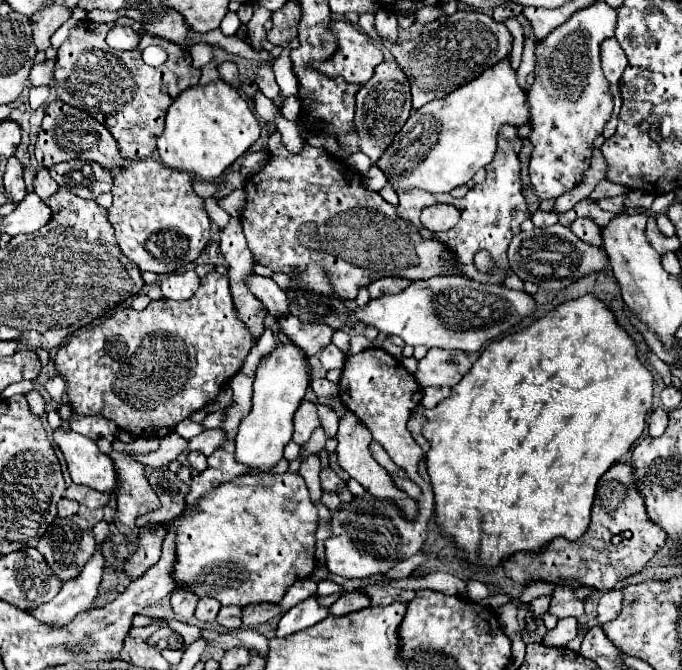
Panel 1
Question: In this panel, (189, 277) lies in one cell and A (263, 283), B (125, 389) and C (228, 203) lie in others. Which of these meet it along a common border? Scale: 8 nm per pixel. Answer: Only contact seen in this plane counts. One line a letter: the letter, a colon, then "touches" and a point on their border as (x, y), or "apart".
A: apart
B: touches (185, 299)
C: apart

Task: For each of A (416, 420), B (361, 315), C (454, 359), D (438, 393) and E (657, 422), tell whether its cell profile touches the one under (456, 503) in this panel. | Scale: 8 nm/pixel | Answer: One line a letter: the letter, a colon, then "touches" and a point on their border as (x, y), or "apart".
A: touches (423, 434)
B: touches (490, 342)
C: touches (464, 374)
D: touches (439, 401)
E: touches (648, 417)

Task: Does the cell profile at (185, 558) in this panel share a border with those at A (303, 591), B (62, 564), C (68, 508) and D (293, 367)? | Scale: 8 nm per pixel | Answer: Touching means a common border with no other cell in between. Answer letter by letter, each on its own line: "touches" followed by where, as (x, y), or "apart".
A: touches (291, 585)
B: apart
C: apart
D: touches (258, 471)

